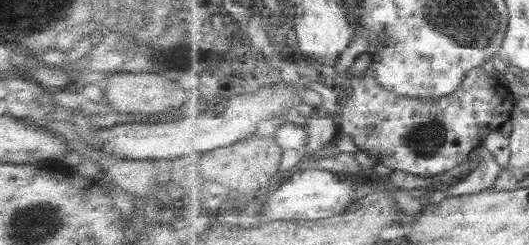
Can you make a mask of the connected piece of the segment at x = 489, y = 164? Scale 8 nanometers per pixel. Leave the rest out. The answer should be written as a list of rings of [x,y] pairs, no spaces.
[[[482,147],[479,159],[473,170],[463,176],[462,180],[454,181],[453,187],[449,189],[446,198],[460,195],[470,195],[487,191],[499,177],[505,168],[496,160],[494,153]]]

